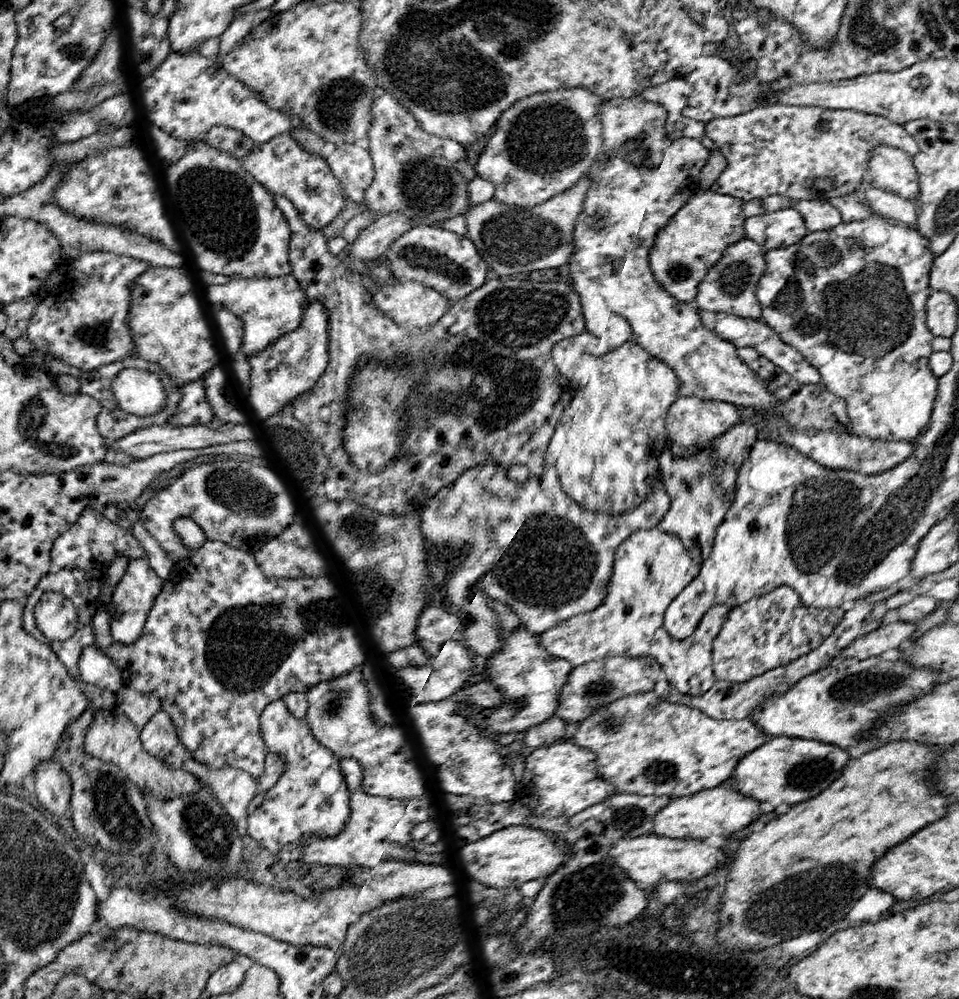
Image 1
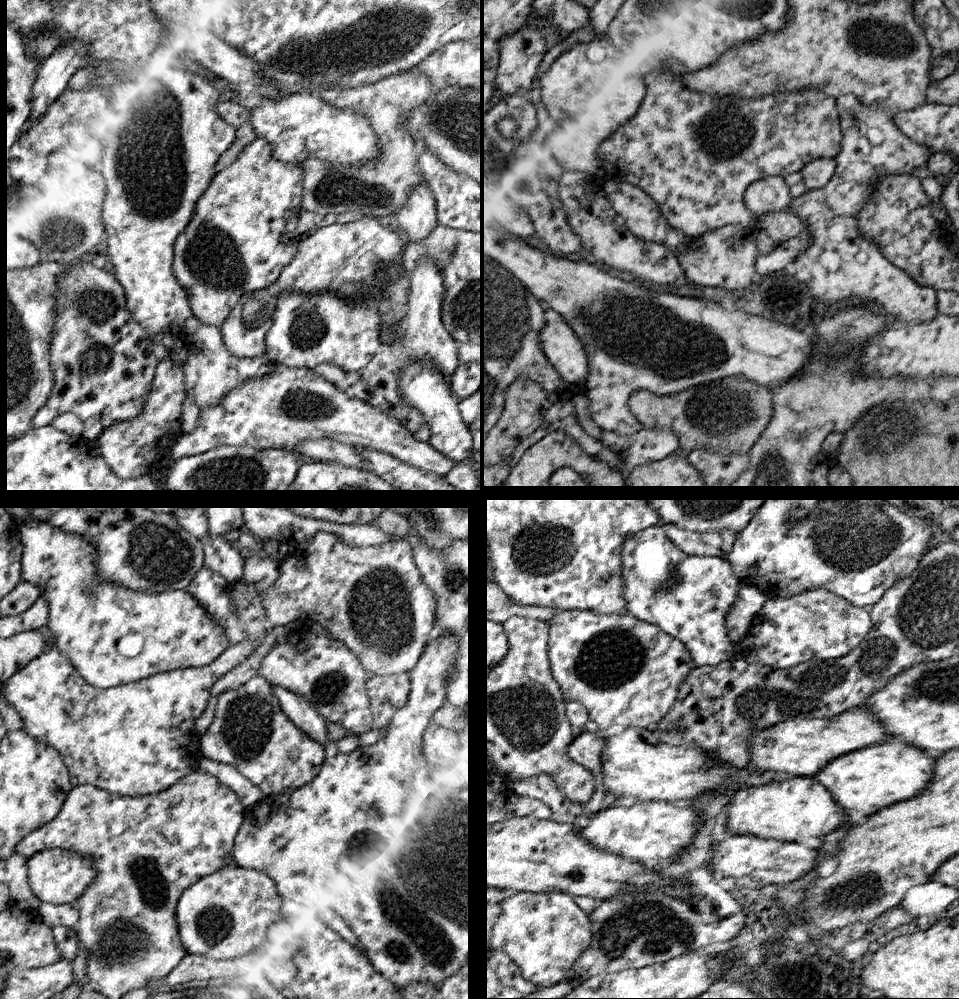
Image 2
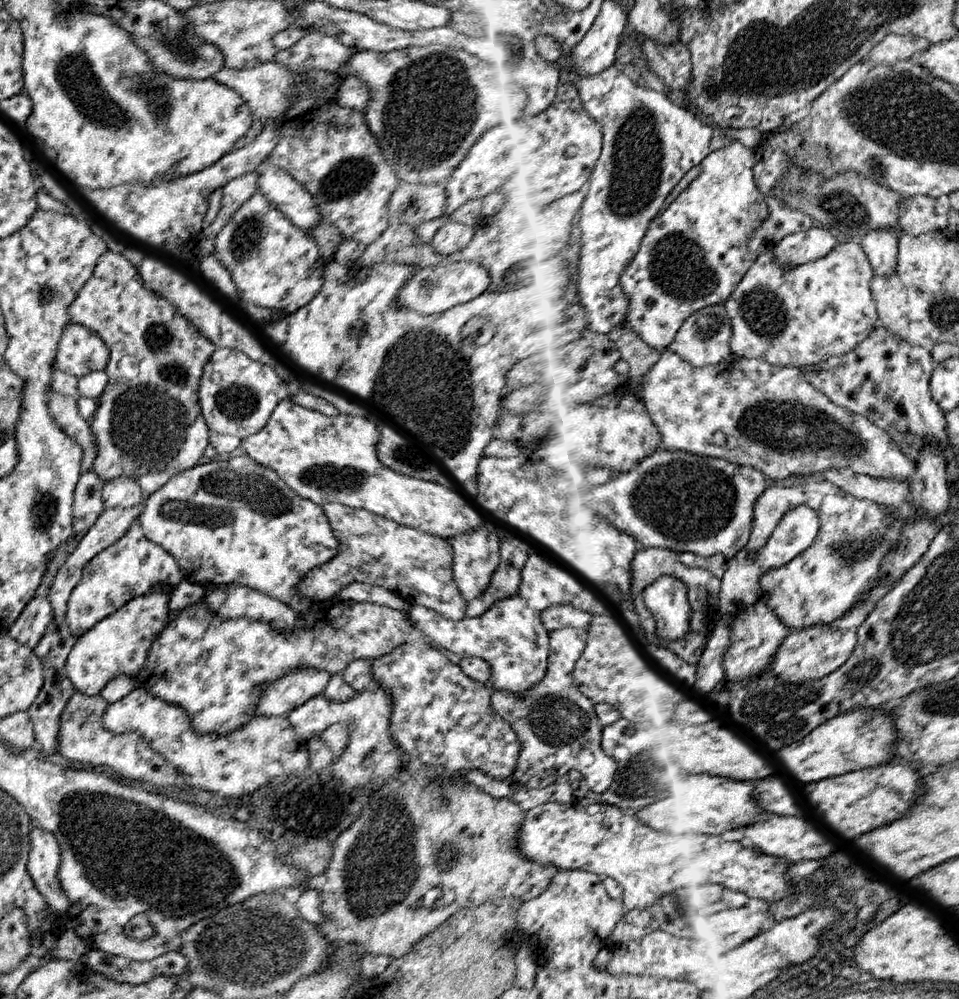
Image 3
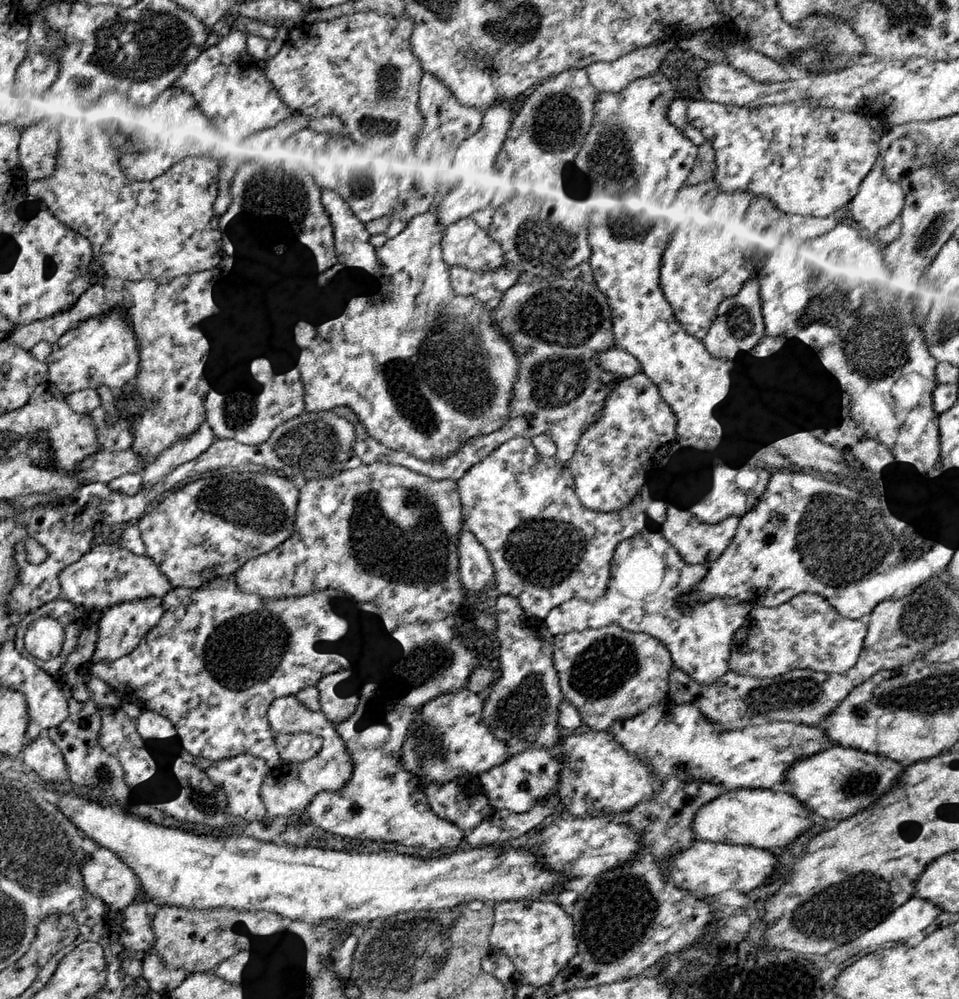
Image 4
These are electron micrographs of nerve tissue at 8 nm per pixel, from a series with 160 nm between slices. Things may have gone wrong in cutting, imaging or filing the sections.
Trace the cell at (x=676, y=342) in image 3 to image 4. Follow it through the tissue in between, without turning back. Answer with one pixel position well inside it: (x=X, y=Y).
(x=737, y=325)

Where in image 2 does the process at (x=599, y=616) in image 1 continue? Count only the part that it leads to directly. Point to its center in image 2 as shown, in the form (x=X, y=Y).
(x=695, y=612)

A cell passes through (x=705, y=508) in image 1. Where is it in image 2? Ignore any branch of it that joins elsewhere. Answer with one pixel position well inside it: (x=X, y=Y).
(x=711, y=544)

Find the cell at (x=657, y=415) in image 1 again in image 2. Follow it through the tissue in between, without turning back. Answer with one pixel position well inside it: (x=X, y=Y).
(x=133, y=448)

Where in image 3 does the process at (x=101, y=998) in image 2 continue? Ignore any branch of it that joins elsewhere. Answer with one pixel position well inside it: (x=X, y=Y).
(x=120, y=493)

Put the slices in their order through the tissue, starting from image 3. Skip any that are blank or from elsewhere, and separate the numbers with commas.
3, 2, 4, 1

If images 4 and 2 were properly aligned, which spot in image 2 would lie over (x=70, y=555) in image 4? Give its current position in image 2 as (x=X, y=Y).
(x=539, y=45)

